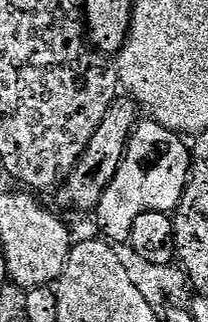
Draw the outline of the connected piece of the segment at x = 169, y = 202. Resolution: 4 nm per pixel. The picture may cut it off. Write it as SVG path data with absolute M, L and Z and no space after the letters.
M153 119L137 122L134 132L130 134L126 158L122 160L122 165L116 171L112 183L104 191L96 210L99 223L106 228L105 236L111 242L118 243L122 232L124 234L127 232L127 223L131 223L146 212L162 212L170 215L177 210L185 194L186 184L190 180L192 164L191 146L189 144L186 146L182 141L185 141L183 134L173 129L165 129Z

